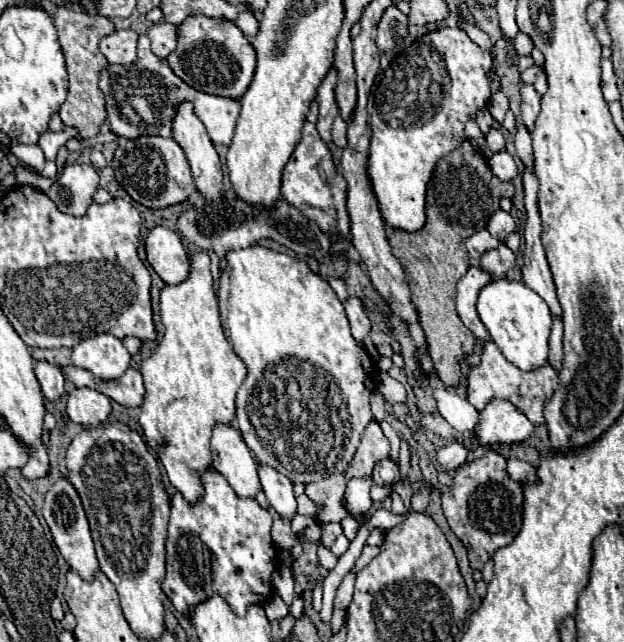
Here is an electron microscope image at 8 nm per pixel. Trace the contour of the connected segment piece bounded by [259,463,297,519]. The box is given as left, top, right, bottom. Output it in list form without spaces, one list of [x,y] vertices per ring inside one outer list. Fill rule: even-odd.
[[[259,465],[259,479],[263,485],[263,491],[271,503],[271,507],[285,519],[293,517],[297,511],[295,495],[293,495],[293,483],[281,475],[275,467]]]

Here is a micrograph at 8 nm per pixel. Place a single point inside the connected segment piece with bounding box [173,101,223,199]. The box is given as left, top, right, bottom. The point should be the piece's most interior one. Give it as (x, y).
(188, 131)

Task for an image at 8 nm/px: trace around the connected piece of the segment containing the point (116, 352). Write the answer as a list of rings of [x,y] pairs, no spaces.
[[[99,333],[73,347],[73,365],[101,379],[119,379],[129,369],[131,355],[123,341],[111,333]]]

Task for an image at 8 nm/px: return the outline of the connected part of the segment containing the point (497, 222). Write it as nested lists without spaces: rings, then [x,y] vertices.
[[[503,209],[495,211],[493,217],[491,217],[489,223],[487,223],[487,231],[489,231],[493,237],[501,239],[501,241],[505,241],[507,235],[513,233],[515,229],[517,229],[517,225],[515,225],[513,217],[511,217],[507,211],[503,211]]]

